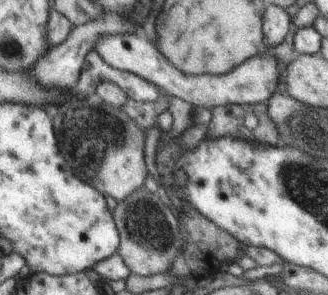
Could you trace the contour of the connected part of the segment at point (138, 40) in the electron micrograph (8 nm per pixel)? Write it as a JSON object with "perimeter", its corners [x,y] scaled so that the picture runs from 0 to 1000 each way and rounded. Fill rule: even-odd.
{"perimeter":[[[433,102],[421,108],[384,108],[384,115],[323,115],[293,136],[287,169],[305,183],[323,217],[348,231],[399,244],[476,292],[500,315],[555,332],[576,353],[622,359],[646,369],[652,359],[689,359],[695,353],[799,353],[841,312],[857,247],[848,227],[848,197],[838,163],[793,169],[774,190],[729,217],[713,237],[683,258],[646,258],[613,251],[610,258],[567,258],[537,224],[518,217],[500,183],[463,149],[448,115]]]}

